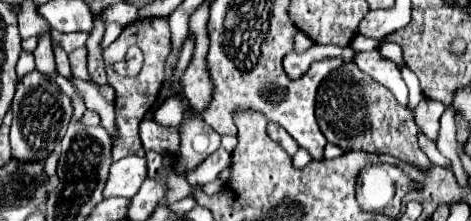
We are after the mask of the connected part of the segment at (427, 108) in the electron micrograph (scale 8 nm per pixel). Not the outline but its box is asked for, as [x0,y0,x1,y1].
[413,98,446,141]

